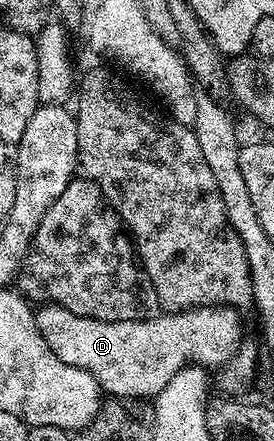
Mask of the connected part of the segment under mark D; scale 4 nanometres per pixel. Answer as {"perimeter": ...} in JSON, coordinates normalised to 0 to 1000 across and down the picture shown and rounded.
{"perimeter":[[[157,689],[135,703],[139,739],[146,741],[146,760],[161,760],[161,778],[175,778],[175,787],[190,787],[190,796],[204,796],[204,805],[219,814],[234,814],[234,823],[248,823],[263,832],[292,832],[307,841],[321,841],[354,859],[361,873],[401,900],[511,900],[522,905],[558,905],[577,898],[584,887],[599,887],[599,878],[613,878],[628,850],[642,850],[675,837],[686,828],[719,828],[726,832],[807,832],[865,805],[883,773],[883,723],[869,714],[872,703],[854,696],[785,696],[774,692],[737,692],[726,701],[675,701],[657,710],[595,707],[588,714],[540,723],[536,728],[354,728],[350,723],[321,723],[277,714],[263,705],[248,705],[215,692]]]}

